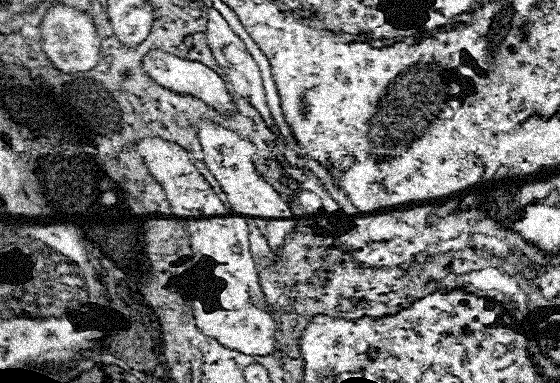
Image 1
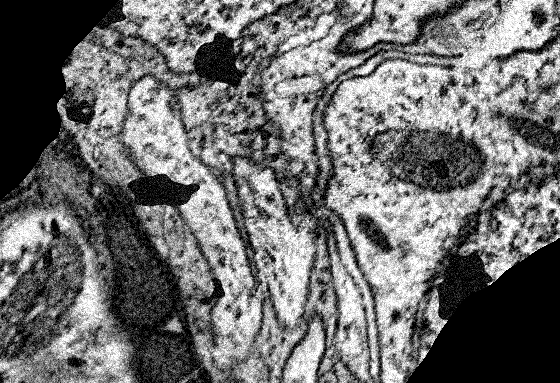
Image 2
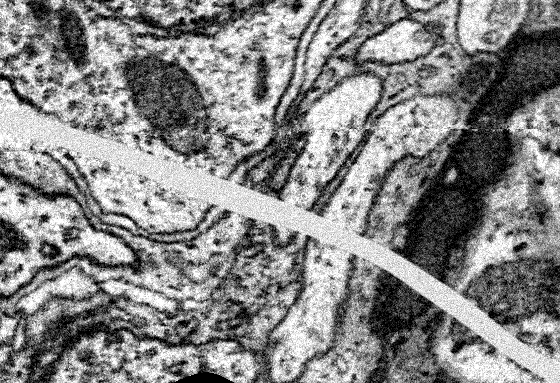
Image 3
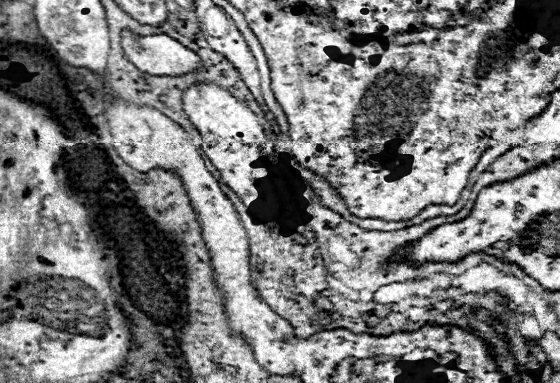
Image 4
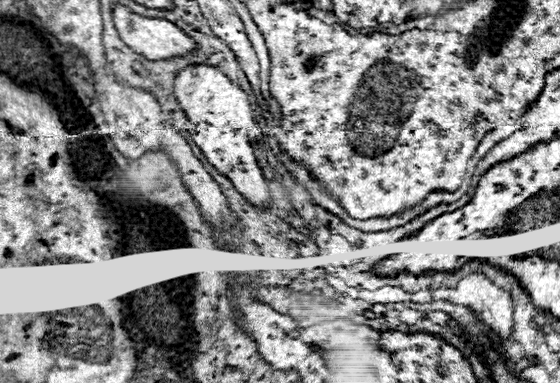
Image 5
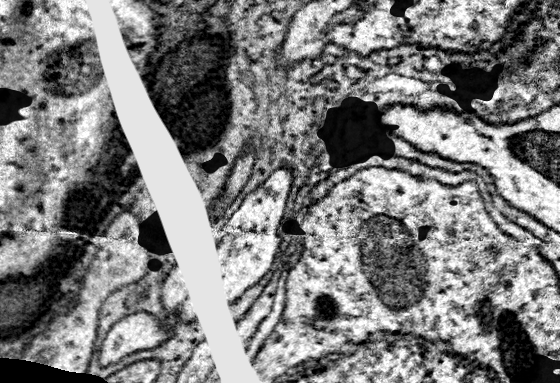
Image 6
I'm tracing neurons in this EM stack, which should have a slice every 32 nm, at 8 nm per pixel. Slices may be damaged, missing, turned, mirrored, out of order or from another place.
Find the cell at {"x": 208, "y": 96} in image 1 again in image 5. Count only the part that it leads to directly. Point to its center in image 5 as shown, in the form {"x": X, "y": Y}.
{"x": 155, "y": 39}

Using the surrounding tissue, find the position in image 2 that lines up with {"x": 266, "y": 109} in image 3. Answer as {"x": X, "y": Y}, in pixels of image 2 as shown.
{"x": 350, "y": 215}

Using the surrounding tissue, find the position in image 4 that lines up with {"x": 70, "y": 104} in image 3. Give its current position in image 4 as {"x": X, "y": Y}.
{"x": 493, "y": 114}

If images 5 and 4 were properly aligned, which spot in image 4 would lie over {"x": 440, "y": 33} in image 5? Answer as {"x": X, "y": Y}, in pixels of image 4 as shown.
{"x": 447, "y": 48}

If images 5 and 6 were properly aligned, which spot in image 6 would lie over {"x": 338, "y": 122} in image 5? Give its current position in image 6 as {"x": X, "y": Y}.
{"x": 353, "y": 246}

